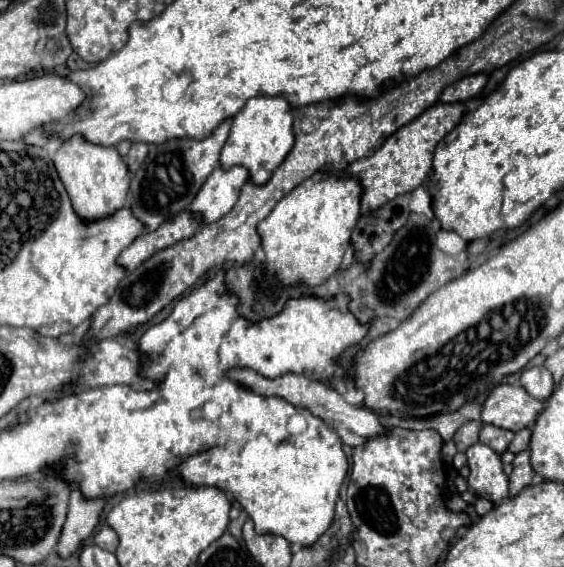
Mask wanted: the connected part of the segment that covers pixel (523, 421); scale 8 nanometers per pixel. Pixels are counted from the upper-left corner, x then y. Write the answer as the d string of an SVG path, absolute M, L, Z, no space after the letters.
M496 385L484 403L482 421L516 433L526 427L530 429L542 409L544 403L528 395L526 389L516 385Z

